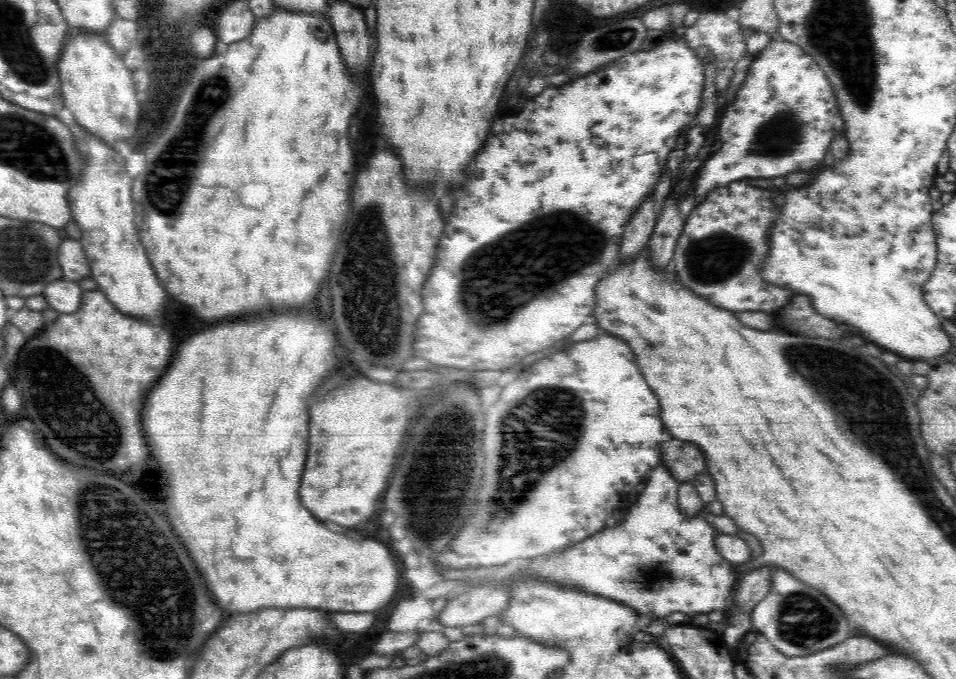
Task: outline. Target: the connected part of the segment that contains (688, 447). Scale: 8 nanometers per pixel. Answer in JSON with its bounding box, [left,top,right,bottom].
[661,440,706,483]

